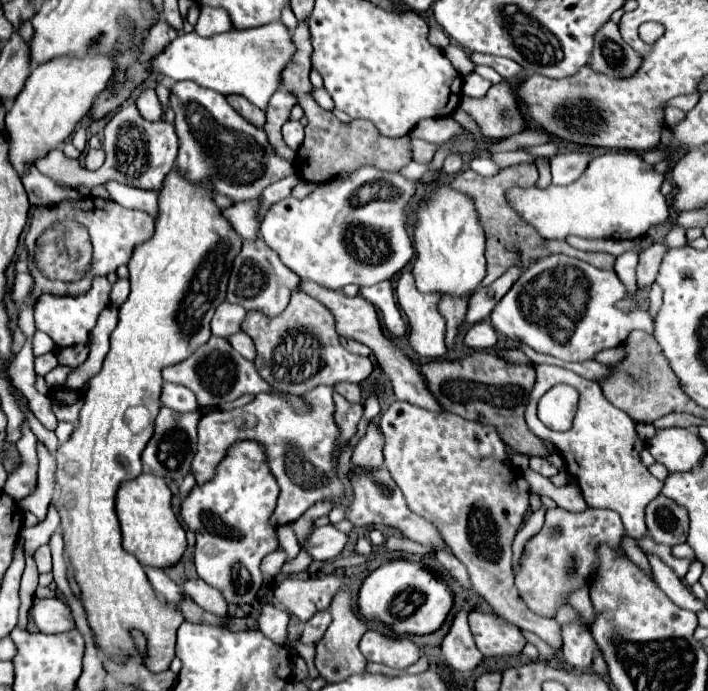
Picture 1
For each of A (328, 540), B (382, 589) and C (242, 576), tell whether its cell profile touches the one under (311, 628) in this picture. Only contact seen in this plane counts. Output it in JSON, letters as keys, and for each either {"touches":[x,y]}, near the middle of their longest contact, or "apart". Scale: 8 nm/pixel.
{"A":"apart","B":"apart","C":"apart"}

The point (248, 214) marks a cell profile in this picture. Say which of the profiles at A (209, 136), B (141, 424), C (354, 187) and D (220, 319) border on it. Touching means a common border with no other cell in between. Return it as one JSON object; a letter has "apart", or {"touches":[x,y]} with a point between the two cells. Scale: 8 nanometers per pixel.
{"A":{"touches":[248,200]},"B":{"touches":[232,226]},"C":{"touches":[259,228]},"D":"apart"}

